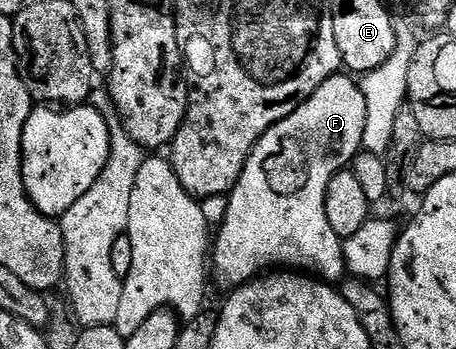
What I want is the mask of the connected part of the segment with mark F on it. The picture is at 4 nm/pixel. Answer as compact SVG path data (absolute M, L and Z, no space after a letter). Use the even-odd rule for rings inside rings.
M338 73L332 75L323 86L317 90L312 97L301 103L291 112L286 119L279 121L271 129L267 129L263 133L263 137L253 147L249 159L245 163L243 173L239 177L239 181L234 185L232 191L227 196L229 204L225 207L225 220L221 223L221 232L216 232L215 238L211 243L211 271L217 274L217 279L221 283L226 283L226 288L236 289L243 283L249 282L250 279L258 278L262 273L268 272L270 269L296 269L301 273L312 273L314 276L320 277L325 281L341 281L346 278L347 268L345 266L345 252L343 250L343 240L339 238L331 229L331 225L327 221L327 213L325 212L325 194L327 193L327 185L340 171L346 170L356 158L358 152L362 150L364 125L367 124L367 101L358 87L358 80L349 73Z

